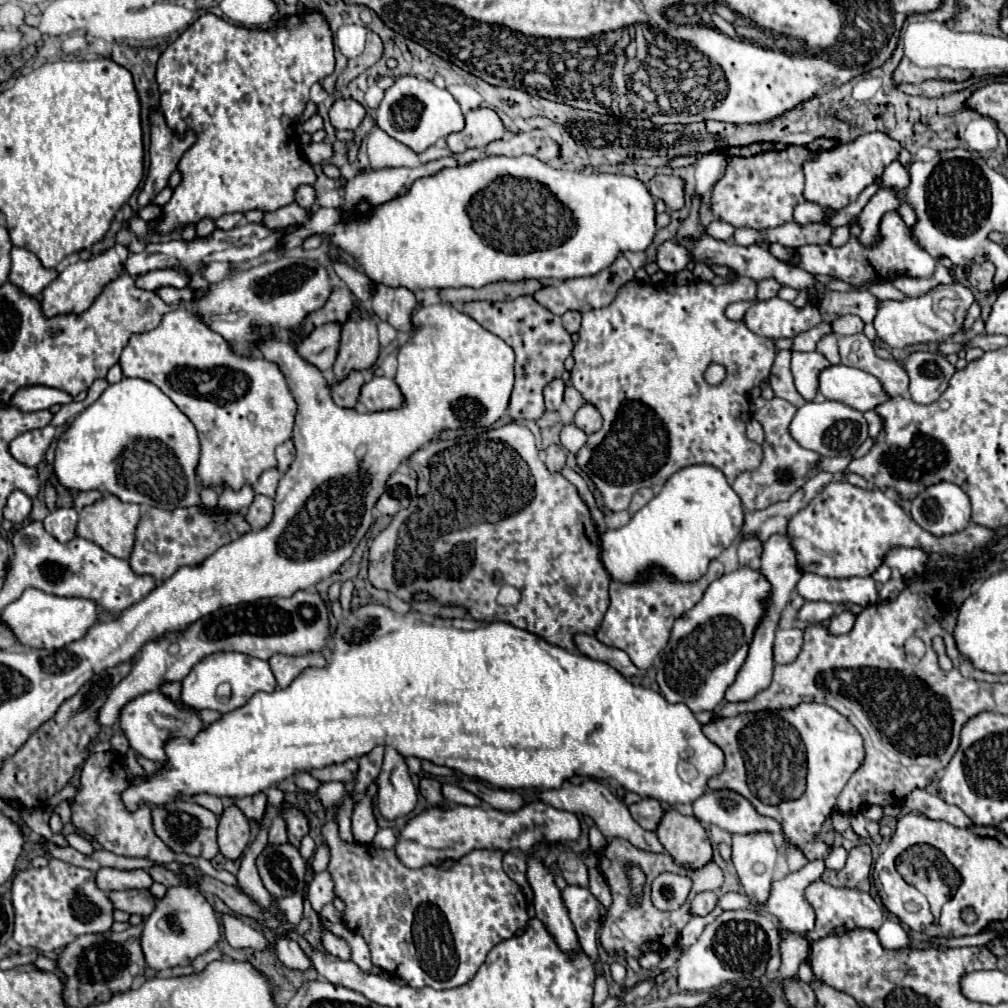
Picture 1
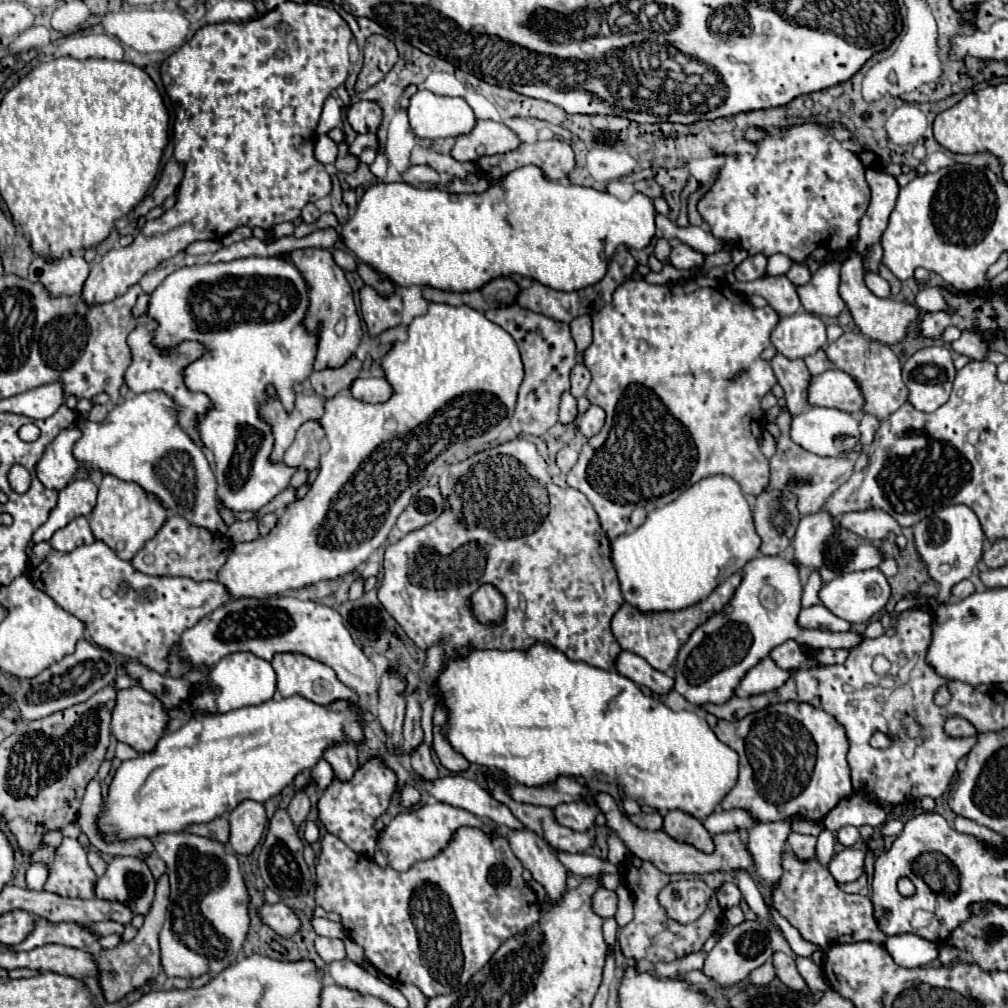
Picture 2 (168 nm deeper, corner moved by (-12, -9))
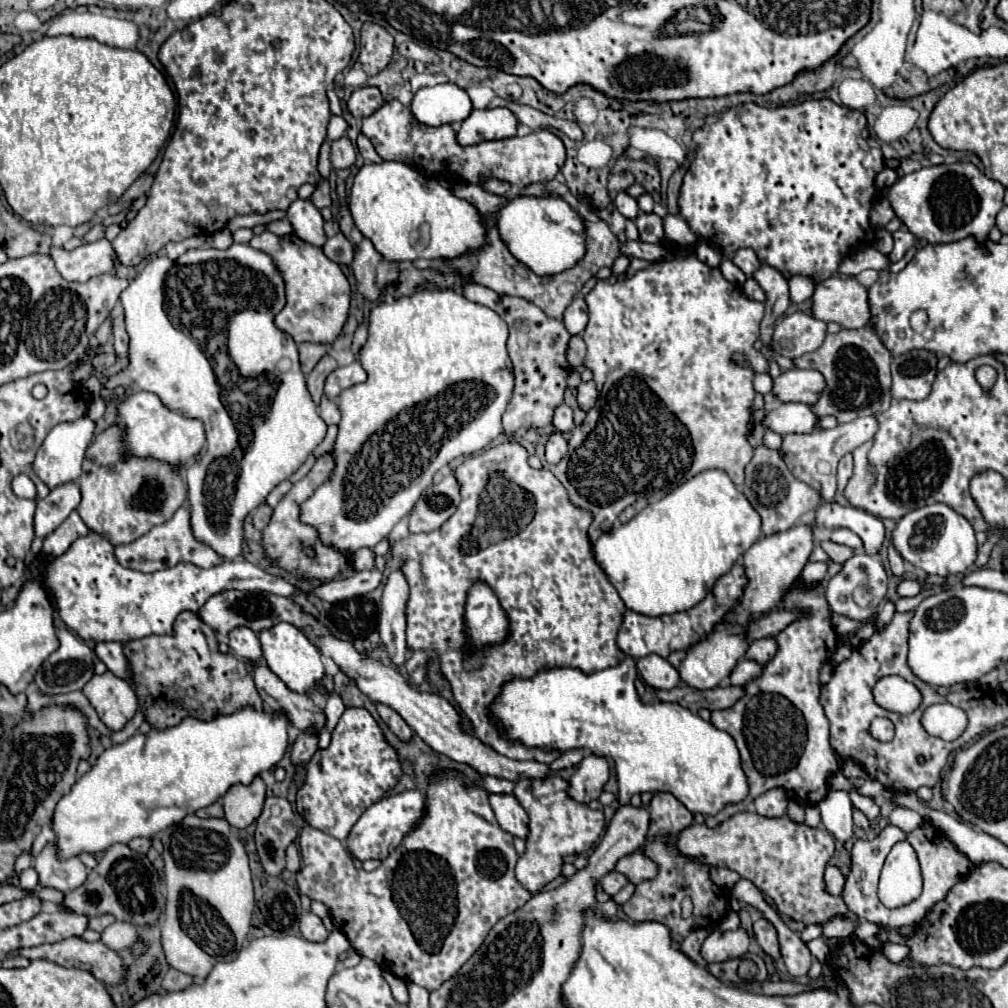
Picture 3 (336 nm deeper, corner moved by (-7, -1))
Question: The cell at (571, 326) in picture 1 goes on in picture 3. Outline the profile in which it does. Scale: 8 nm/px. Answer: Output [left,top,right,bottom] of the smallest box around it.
[563,295,587,335]

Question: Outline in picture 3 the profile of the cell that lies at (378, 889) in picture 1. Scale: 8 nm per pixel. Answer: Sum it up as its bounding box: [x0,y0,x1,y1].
[297,769,531,991]

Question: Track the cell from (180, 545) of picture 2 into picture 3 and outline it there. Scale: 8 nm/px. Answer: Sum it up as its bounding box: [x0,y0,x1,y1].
[115,507,223,573]

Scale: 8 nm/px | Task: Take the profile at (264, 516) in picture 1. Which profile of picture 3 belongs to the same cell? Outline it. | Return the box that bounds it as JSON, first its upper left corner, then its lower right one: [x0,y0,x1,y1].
[253,505,273,531]

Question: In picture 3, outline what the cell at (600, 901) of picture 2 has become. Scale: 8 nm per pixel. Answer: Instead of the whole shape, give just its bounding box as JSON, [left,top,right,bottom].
[601,871,629,897]

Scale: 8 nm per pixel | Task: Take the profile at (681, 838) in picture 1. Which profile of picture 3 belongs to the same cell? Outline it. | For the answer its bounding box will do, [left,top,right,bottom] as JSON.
[649,793,693,837]

